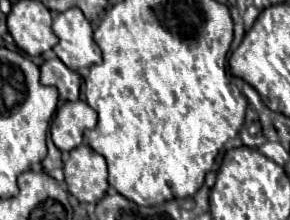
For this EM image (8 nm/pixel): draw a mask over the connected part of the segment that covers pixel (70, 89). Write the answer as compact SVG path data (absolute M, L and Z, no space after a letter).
M58 57L46 61L42 67L42 83L58 89L62 101L78 101L80 93L80 75L68 69Z

